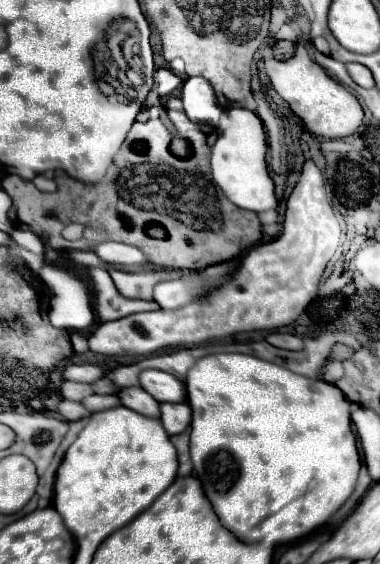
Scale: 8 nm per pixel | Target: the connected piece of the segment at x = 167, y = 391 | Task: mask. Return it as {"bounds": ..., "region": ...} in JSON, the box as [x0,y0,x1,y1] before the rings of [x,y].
{"bounds":[139,369,185,403],"region":[[[149,369],[139,375],[139,381],[141,381],[141,387],[147,393],[151,393],[153,399],[159,403],[165,403],[165,401],[167,403],[183,403],[185,401],[183,383],[177,377],[173,377],[171,373]]]}

